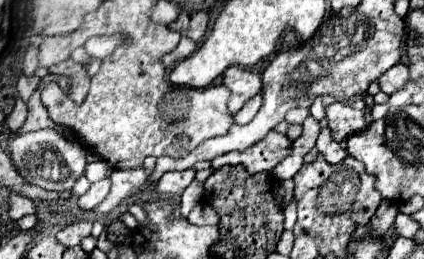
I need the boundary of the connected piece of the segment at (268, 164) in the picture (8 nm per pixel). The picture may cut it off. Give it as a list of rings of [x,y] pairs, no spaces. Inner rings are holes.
[[[270,131],[262,141],[248,147],[246,151],[232,151],[212,159],[212,167],[220,165],[242,165],[248,173],[270,173],[284,157],[292,153],[292,141],[286,135]]]

